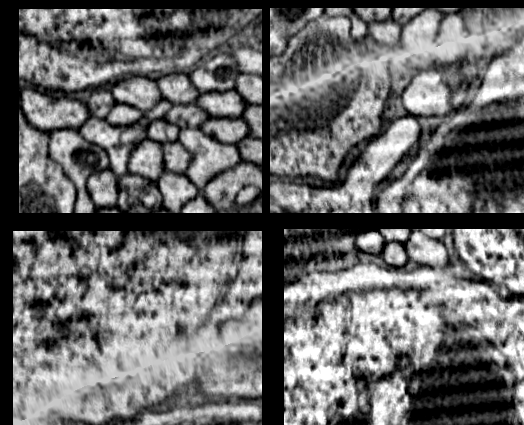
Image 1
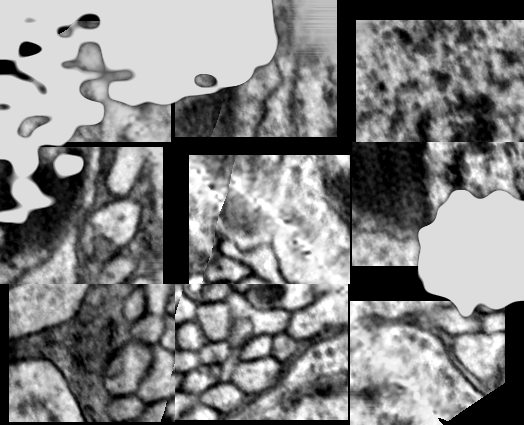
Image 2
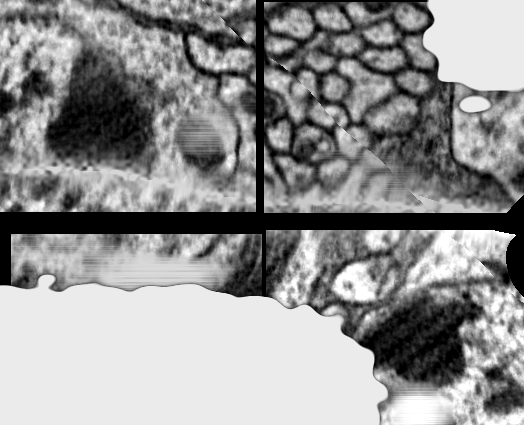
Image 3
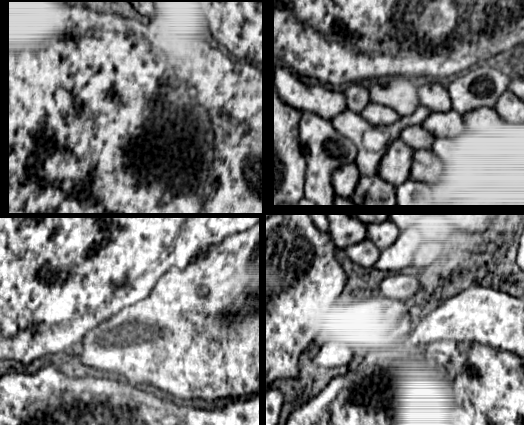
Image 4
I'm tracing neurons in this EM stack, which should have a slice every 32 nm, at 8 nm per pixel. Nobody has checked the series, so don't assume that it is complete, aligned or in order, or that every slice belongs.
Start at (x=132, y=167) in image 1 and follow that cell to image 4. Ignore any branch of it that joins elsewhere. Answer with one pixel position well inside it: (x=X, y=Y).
(x=396, y=169)

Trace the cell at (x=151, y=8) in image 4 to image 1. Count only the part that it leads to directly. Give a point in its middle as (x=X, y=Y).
(x=395, y=254)

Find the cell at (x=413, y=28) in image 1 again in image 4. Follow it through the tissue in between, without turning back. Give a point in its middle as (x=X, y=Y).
(x=400, y=256)

